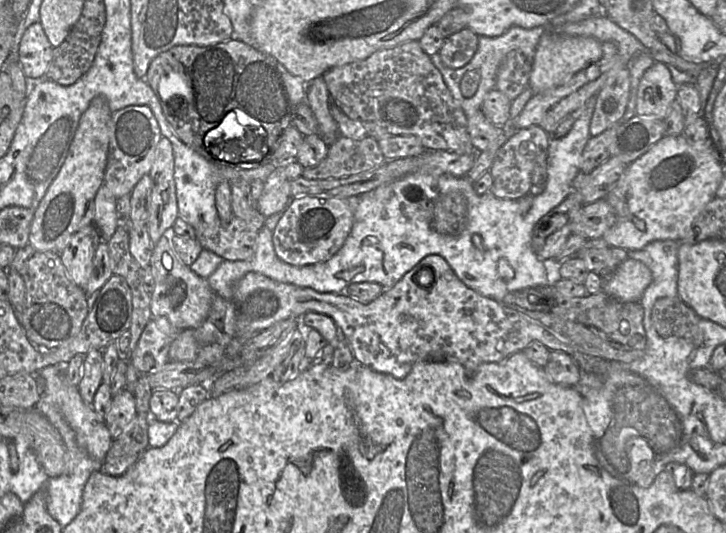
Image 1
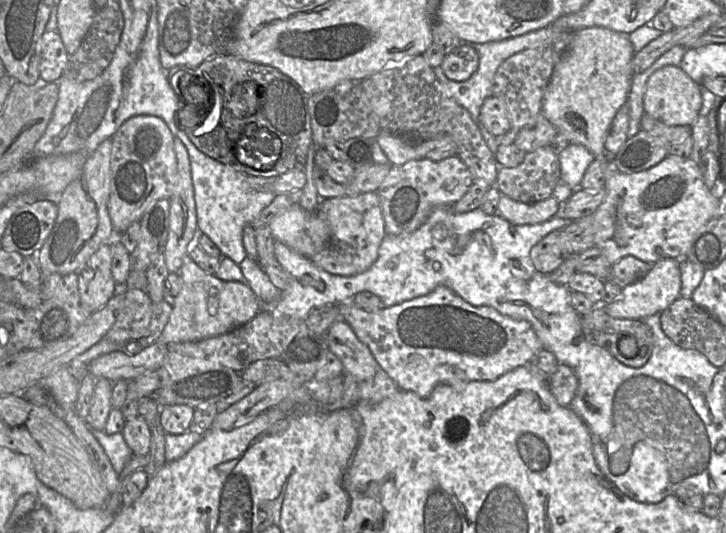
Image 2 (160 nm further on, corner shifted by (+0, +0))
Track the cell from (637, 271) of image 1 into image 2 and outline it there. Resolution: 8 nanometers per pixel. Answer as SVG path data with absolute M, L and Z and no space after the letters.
M661 259L652 265L651 270L641 279L622 288L622 294L615 301L603 304L607 314L618 319L644 319L661 313L681 295L680 259Z

